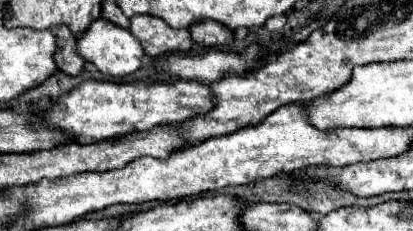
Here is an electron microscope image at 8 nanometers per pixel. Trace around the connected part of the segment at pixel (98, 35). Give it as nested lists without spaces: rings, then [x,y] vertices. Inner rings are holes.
[[[104,18],[94,20],[90,24],[90,28],[78,38],[76,52],[86,62],[94,64],[104,76],[126,76],[126,74],[132,74],[132,72],[136,72],[142,66],[142,56],[144,56],[142,44],[128,30],[108,22]]]

